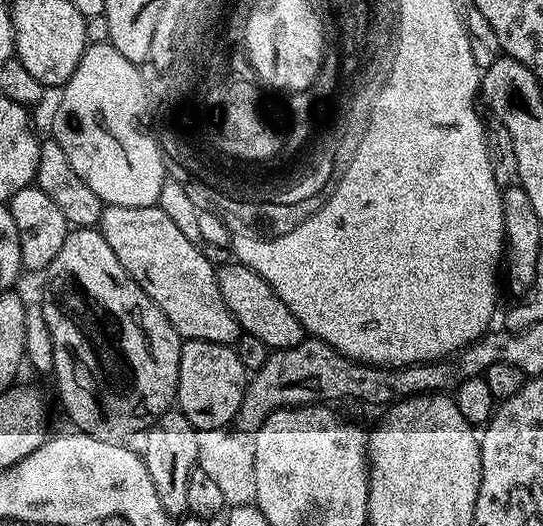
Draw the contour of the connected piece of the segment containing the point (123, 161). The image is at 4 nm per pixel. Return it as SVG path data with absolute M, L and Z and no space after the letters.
M108 41L90 44L60 94L51 130L55 133L53 141L61 144L61 152L69 156L73 172L108 206L156 205L169 170L163 167L163 151L149 129L146 86L140 67L125 60Z

